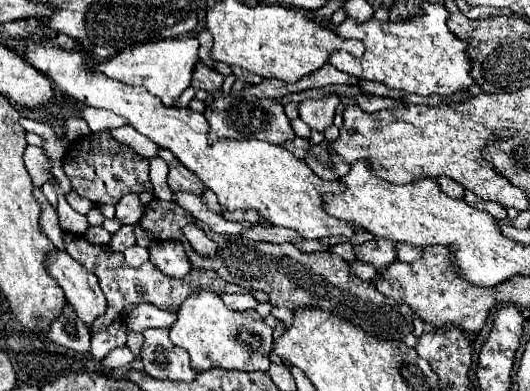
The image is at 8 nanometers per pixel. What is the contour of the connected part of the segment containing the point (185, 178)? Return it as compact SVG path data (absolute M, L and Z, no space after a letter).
M159 149L157 155L169 165L167 183L173 191L189 191L195 195L203 195L205 185L201 183L201 179L197 179L189 169L185 169L181 165L181 161L177 161L177 157L173 157L173 153L169 153L167 149Z

